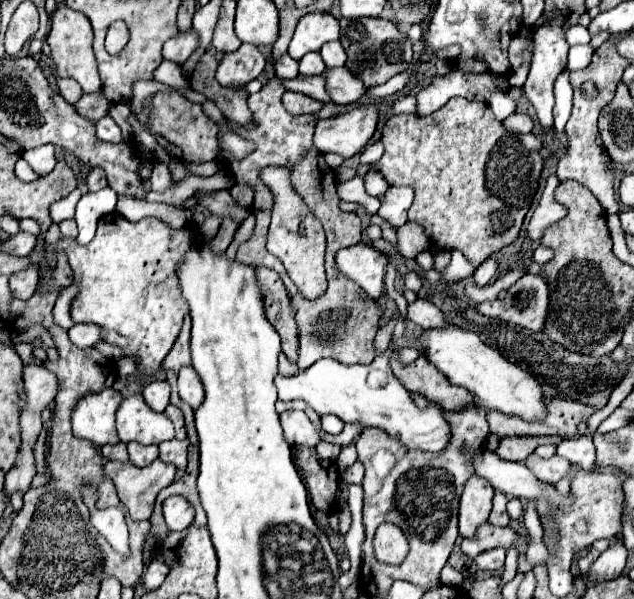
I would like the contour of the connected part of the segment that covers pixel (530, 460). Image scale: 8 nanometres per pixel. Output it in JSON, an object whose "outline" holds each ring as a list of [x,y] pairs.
{"outline":[[[532,454],[524,460],[524,464],[530,468],[530,472],[534,472],[538,480],[544,482],[558,482],[562,476],[568,474],[568,460],[558,454],[554,454],[552,458],[540,458]]]}

